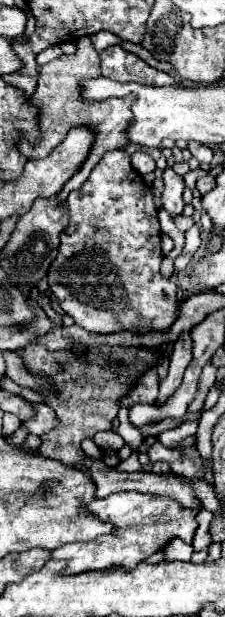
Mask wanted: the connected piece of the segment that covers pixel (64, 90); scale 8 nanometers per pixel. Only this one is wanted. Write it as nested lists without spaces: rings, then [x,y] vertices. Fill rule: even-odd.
[[[80,37],[78,39],[78,49],[76,49],[74,55],[60,55],[58,59],[40,67],[38,89],[32,95],[32,101],[38,105],[38,111],[40,111],[42,141],[34,147],[28,145],[26,141],[20,143],[20,151],[28,159],[38,159],[38,153],[50,153],[56,143],[64,141],[68,129],[72,129],[76,125],[90,125],[90,127],[94,127],[94,133],[96,133],[96,141],[94,141],[94,147],[92,147],[88,159],[84,161],[82,169],[62,187],[60,201],[64,201],[70,191],[82,187],[82,183],[88,179],[90,171],[96,167],[96,163],[102,159],[104,153],[114,151],[114,149],[124,149],[124,147],[130,145],[130,141],[126,137],[126,131],[134,122],[131,105],[135,97],[129,95],[124,98],[104,99],[102,103],[84,103],[80,99],[80,83],[84,79],[94,79],[94,77],[100,77],[100,55],[94,49],[90,37]]]

